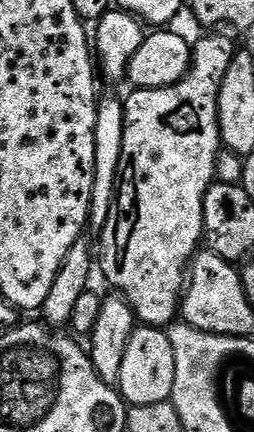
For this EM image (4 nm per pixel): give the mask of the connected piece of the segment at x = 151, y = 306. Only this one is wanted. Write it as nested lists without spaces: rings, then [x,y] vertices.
[[[207,33],[203,40],[198,44],[197,42],[194,44],[192,53],[191,53],[191,68],[187,71],[185,77],[181,81],[177,81],[173,85],[169,85],[168,87],[162,87],[161,89],[149,89],[148,91],[140,91],[138,89],[132,90],[130,93],[131,96],[126,96],[125,102],[123,104],[123,108],[125,109],[125,141],[121,145],[121,161],[119,162],[119,186],[115,189],[115,200],[113,201],[113,205],[111,206],[111,212],[109,213],[109,221],[105,225],[105,229],[101,233],[101,239],[103,239],[103,248],[98,248],[97,251],[97,259],[101,264],[101,271],[103,267],[103,275],[107,278],[107,283],[112,287],[112,292],[118,293],[122,299],[127,302],[127,304],[131,307],[131,312],[135,314],[136,320],[140,324],[149,326],[149,327],[158,327],[160,329],[166,328],[168,325],[176,322],[177,316],[181,311],[181,300],[183,297],[183,292],[185,290],[185,284],[189,278],[189,268],[191,265],[191,260],[195,258],[197,252],[200,250],[201,244],[204,242],[203,237],[203,222],[205,221],[205,197],[207,196],[207,190],[210,189],[211,184],[216,182],[215,178],[215,166],[217,165],[217,157],[218,153],[221,150],[221,140],[219,138],[219,94],[221,93],[221,81],[225,81],[225,72],[228,71],[229,65],[231,64],[231,58],[235,56],[237,50],[237,44],[234,43],[231,38],[223,33]]]

